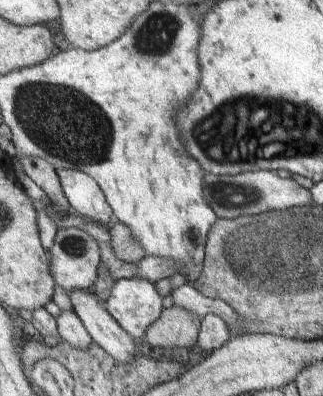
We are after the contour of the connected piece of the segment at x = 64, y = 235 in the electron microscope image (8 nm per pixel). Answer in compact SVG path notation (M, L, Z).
M77 228L60 230L50 253L50 275L54 276L57 286L67 293L77 289L91 291L92 285L100 277L100 265L103 263L100 257L100 243L96 239Z

